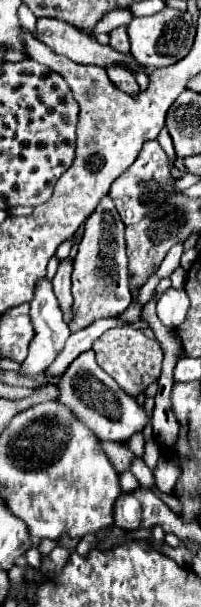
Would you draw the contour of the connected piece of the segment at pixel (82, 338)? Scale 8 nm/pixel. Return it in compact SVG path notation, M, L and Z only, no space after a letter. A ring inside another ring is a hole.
M100 319L94 321L94 325L90 325L90 329L80 329L76 333L72 333L68 337L68 341L66 341L66 347L56 357L56 363L52 363L46 369L46 375L56 376L58 373L64 373L68 369L68 365L72 363L72 359L76 359L78 355L82 355L84 351L88 351L92 347L92 341L96 341L106 329L110 329L110 327L122 327L128 323L128 321L123 321L122 319Z

